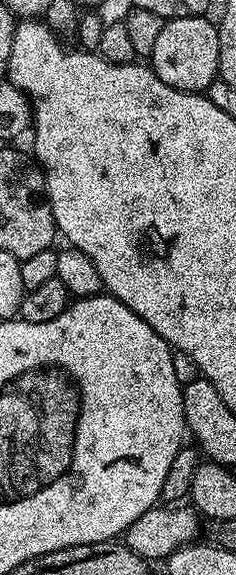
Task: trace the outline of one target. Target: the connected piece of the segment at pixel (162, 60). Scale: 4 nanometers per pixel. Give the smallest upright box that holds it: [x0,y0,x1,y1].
[149,16,219,94]

